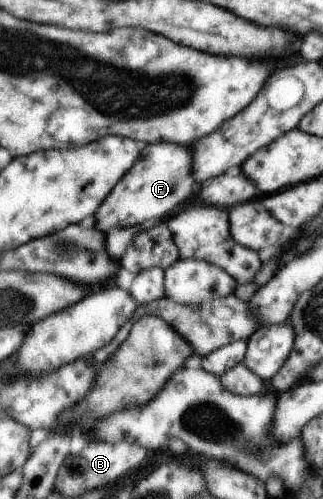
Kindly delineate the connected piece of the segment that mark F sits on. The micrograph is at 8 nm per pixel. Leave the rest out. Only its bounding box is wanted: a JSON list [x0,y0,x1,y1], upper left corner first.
[94,142,194,234]

